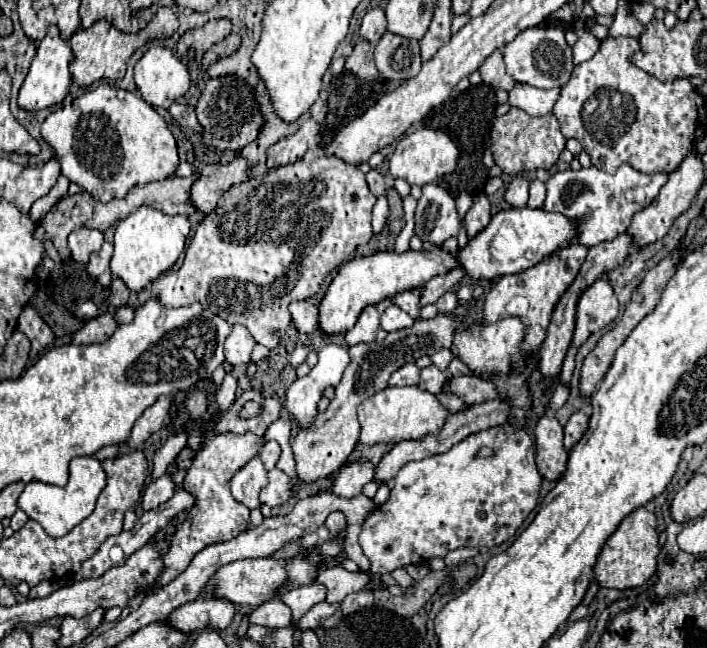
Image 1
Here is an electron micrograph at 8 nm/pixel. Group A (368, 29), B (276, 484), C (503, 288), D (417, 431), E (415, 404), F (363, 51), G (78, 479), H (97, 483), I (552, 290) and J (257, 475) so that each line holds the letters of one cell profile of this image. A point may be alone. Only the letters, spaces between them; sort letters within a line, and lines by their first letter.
A
B
C I
D E
F
G H
J

